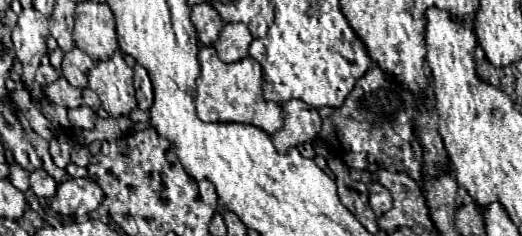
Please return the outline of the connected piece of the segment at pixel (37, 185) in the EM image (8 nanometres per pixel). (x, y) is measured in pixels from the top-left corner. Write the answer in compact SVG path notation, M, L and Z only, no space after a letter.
M38 169L30 175L30 187L38 197L48 197L50 199L56 193L56 181L44 169Z

